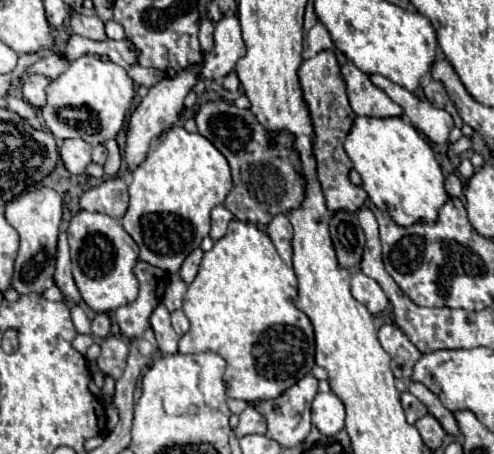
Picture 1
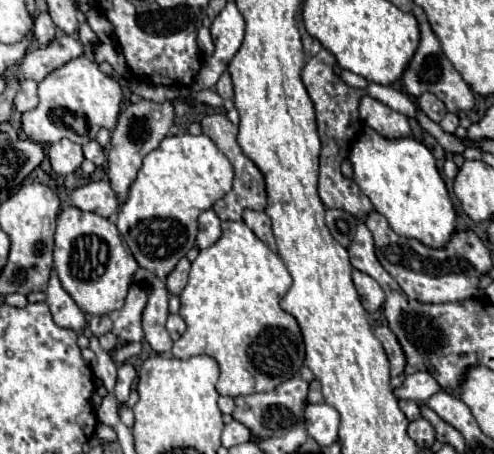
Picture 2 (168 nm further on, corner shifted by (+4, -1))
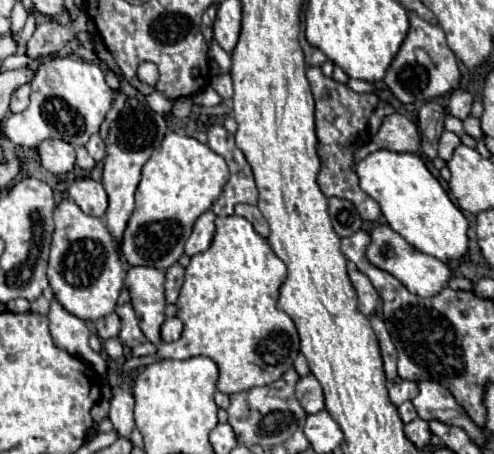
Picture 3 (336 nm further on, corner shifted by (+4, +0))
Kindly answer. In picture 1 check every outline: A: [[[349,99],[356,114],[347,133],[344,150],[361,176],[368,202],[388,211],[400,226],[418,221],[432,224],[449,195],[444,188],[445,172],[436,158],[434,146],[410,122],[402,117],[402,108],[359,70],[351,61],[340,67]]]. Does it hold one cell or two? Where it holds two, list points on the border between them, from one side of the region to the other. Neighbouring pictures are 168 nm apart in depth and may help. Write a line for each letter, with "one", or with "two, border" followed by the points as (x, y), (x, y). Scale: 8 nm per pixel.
A: two, border (356, 116), (399, 115), (401, 117)

